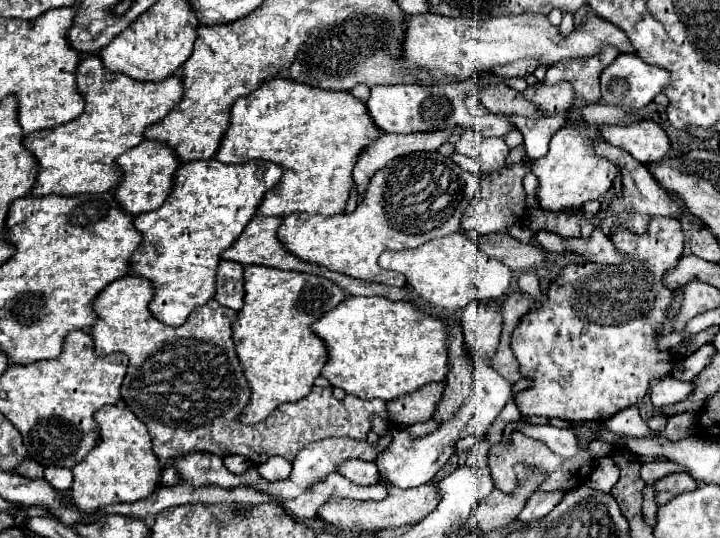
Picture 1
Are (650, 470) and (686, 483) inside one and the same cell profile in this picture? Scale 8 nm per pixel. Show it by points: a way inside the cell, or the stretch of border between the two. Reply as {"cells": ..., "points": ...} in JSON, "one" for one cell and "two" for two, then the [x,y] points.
{"cells":"two","points":[[653,483],[656,483],[658,480],[661,480],[662,478],[664,478],[664,476],[668,476],[668,474],[685,471]]}

